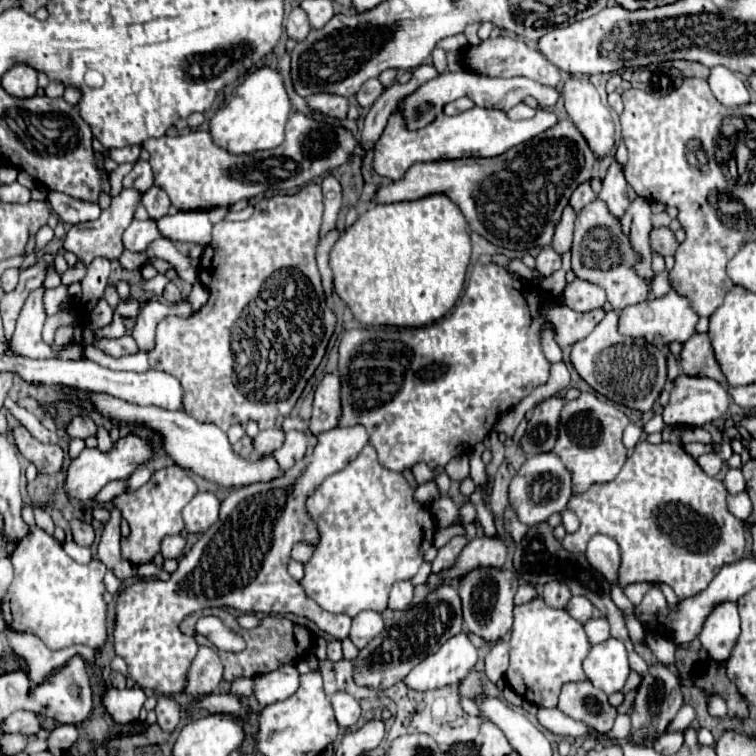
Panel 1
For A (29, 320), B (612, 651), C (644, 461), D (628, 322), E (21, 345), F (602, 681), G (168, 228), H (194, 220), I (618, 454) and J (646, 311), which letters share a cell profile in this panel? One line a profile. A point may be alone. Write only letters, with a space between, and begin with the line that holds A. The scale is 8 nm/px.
A E
B F
C
D J
G H
I

